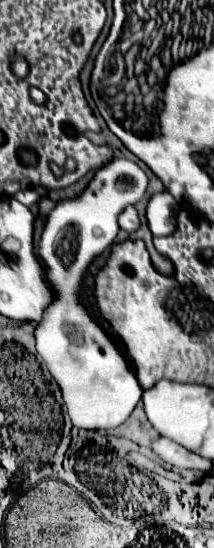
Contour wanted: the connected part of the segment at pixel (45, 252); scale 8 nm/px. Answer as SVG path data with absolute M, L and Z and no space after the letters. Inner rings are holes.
M114 158L96 172L82 194L56 204L40 238L40 258L54 288L54 302L36 326L38 362L50 372L62 392L64 416L80 430L110 430L120 426L142 398L142 388L126 358L82 306L80 284L90 262L114 242L120 212L140 202L146 186L148 176L136 162Z

